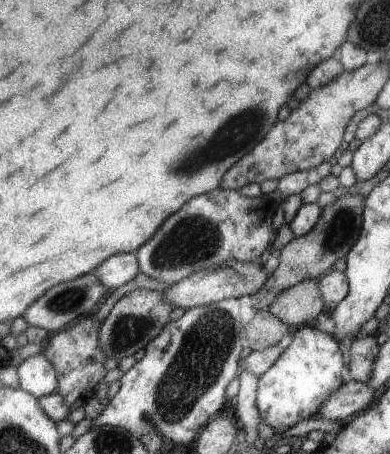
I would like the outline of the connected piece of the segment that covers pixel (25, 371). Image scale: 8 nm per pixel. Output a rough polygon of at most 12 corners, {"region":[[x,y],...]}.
{"region":[[43,353],[17,365],[20,388],[56,393],[60,378]]}

